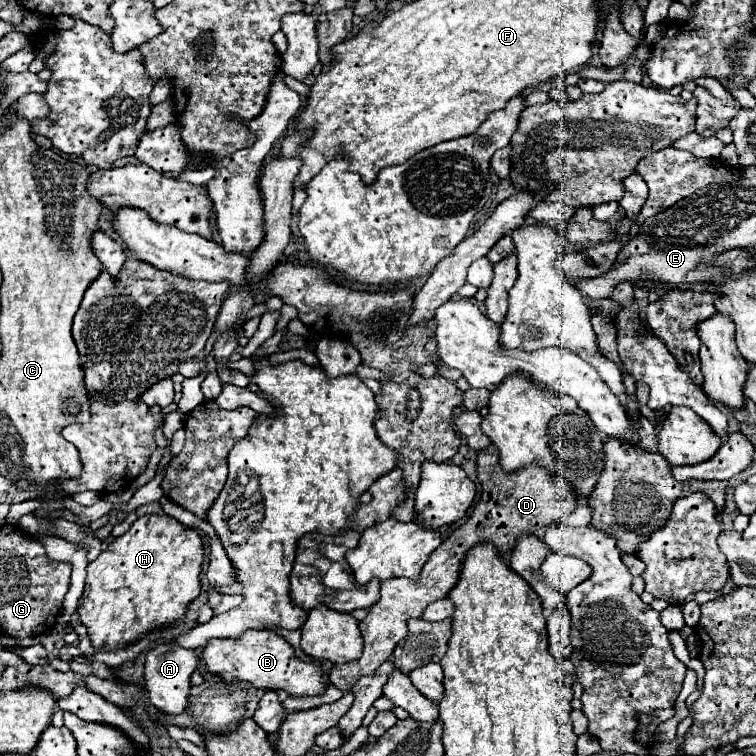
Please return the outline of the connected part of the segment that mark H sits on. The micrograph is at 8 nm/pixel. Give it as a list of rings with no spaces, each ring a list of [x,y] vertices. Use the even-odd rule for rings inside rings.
[[[140,516],[124,536],[112,540],[108,548],[86,568],[88,578],[78,604],[78,620],[86,626],[92,646],[98,650],[126,648],[128,644],[142,640],[158,628],[166,628],[178,620],[184,620],[188,604],[200,594],[198,574],[202,558],[204,548],[198,530],[186,528],[170,516]]]

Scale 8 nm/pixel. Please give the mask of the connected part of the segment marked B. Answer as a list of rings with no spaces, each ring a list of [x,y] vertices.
[[[250,630],[246,632],[242,638],[238,640],[210,640],[206,648],[202,648],[202,660],[206,662],[208,672],[220,676],[222,682],[248,682],[254,688],[262,688],[262,690],[286,690],[290,696],[316,696],[322,690],[326,690],[326,686],[330,684],[328,674],[322,668],[322,662],[304,662],[300,658],[296,658],[294,648],[276,632],[272,630]]]

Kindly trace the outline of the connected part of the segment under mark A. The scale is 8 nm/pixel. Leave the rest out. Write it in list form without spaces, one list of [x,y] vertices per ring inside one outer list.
[[[160,644],[146,654],[144,664],[144,688],[148,692],[148,702],[154,704],[164,714],[180,714],[188,706],[190,696],[190,676],[198,668],[198,654],[186,650],[178,644]]]

